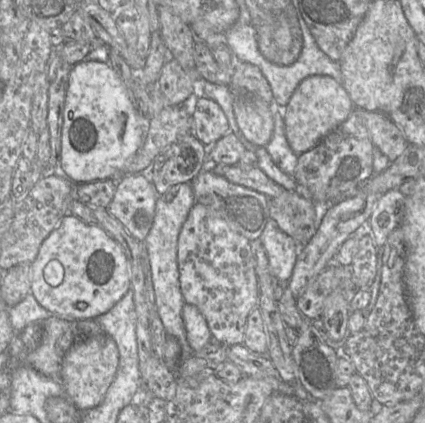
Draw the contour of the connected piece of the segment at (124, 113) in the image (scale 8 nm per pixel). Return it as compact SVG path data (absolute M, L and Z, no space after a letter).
M80 61L72 66L69 72L66 97L64 103L63 124L61 131L61 155L60 155L61 168L69 176L72 182L83 183L83 182L91 182L93 180L112 179L113 181L115 181L115 183L117 183L117 180L120 180L121 177L119 179L116 179L116 177L119 174L121 174L124 167L131 162L133 156L141 148L143 141L146 137L148 128L149 128L149 119L146 119L144 116L142 116L139 112L136 111L120 77L108 62Z

